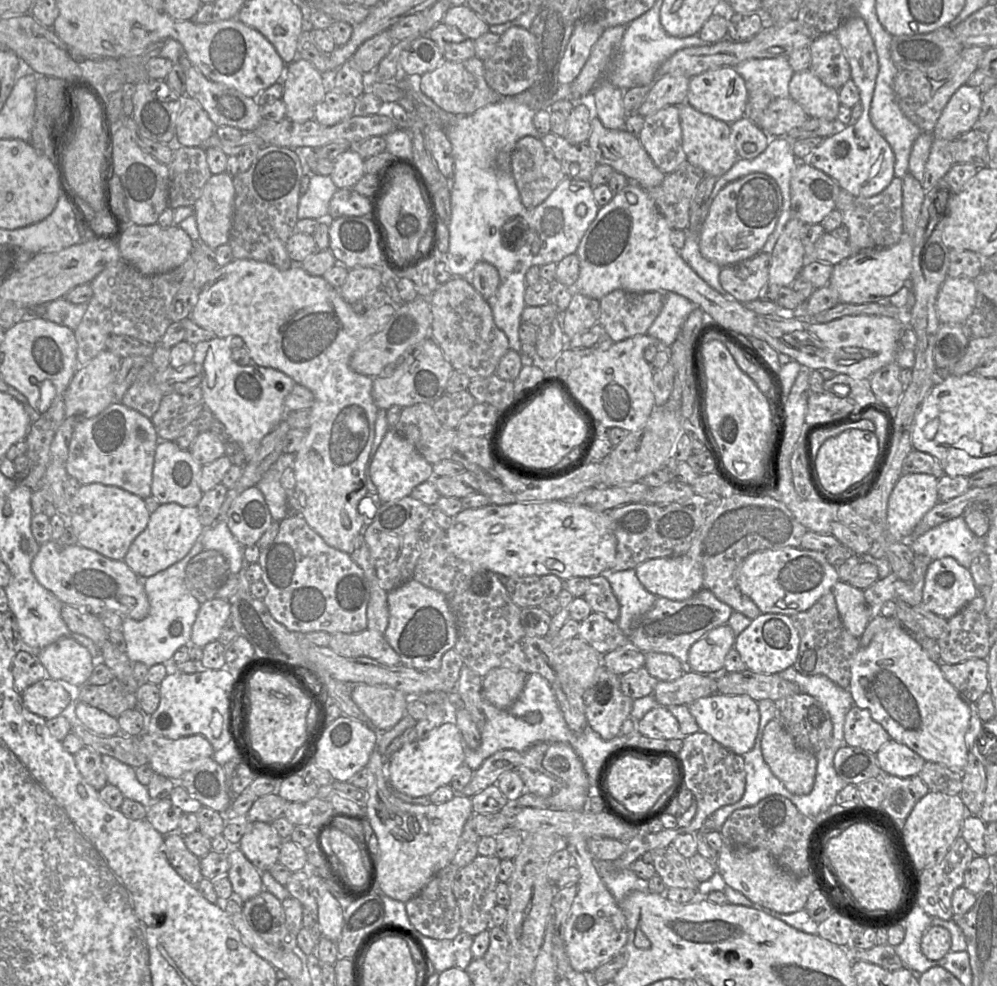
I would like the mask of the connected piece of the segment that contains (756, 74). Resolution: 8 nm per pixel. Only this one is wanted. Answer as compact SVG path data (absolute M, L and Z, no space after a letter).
M786 56L757 58L736 65L747 90L762 90L774 98L790 98L789 82L794 74Z

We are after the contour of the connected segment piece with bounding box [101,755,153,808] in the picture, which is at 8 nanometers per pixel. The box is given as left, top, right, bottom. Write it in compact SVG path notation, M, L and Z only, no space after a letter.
M109 755L101 758L108 783L118 787L125 798L138 801L147 808L153 803L147 786L137 779L135 768Z

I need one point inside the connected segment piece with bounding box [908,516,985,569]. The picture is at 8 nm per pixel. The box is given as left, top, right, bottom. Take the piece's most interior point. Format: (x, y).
(953, 538)

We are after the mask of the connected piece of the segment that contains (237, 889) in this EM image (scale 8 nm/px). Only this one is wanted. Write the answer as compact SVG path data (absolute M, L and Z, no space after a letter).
M239 847L229 850L228 859L228 877L237 899L247 901L264 890L261 872L246 858Z

